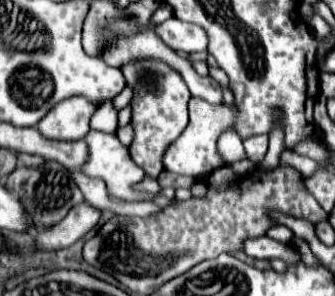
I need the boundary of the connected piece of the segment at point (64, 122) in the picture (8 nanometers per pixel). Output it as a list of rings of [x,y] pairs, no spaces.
[[[68,97],[54,105],[38,123],[38,131],[48,139],[76,141],[90,131],[90,119],[98,105],[86,97]]]

